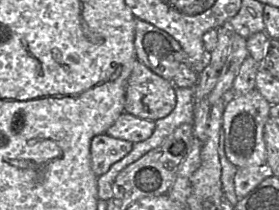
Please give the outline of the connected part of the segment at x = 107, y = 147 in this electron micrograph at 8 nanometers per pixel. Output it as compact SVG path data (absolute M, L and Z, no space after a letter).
M100 134L93 137L90 145L91 167L99 177L105 174L110 167L126 156L133 147L133 143Z

